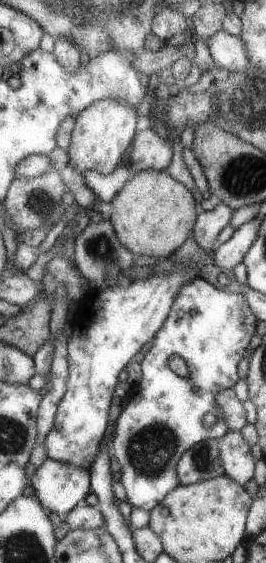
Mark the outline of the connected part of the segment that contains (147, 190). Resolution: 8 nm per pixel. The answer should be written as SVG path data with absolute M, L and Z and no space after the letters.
M144 170L143 172L136 173L136 177L131 179L121 191L115 200L112 202L112 216L110 217L113 227L117 233L117 237L119 240L129 251L131 251L135 257L138 256L148 256L148 257L156 257L156 258L169 258L175 251L179 250L179 247L183 245L192 235L193 229L196 227L196 222L198 219L197 215L197 203L195 203L195 197L193 197L193 193L191 193L191 189L189 187L185 187L181 181L177 181L175 177L171 177L165 170Z

